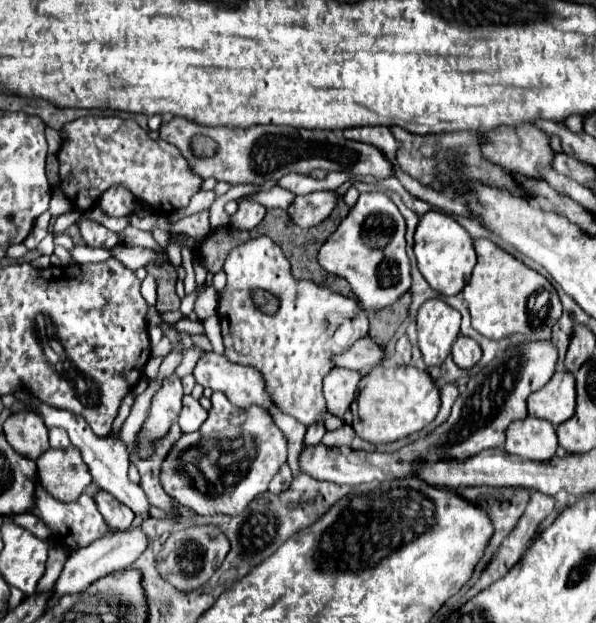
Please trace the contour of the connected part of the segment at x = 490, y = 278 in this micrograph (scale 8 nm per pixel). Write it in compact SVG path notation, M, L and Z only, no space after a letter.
M475 239L477 265L469 283L463 289L463 297L469 305L471 325L489 339L505 339L515 333L529 333L535 329L531 321L529 299L541 287L547 287L547 279L535 269L529 269L523 261L515 259L489 239Z

